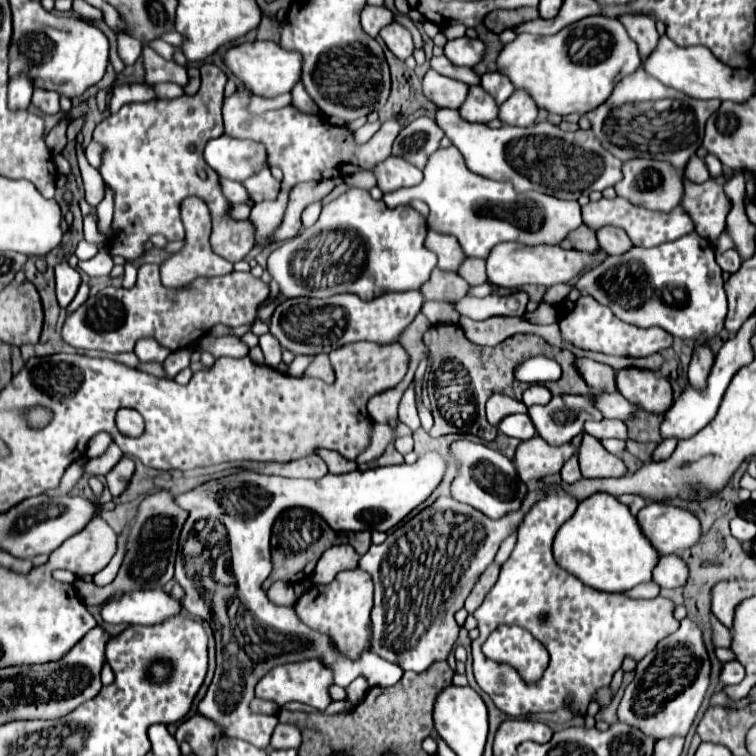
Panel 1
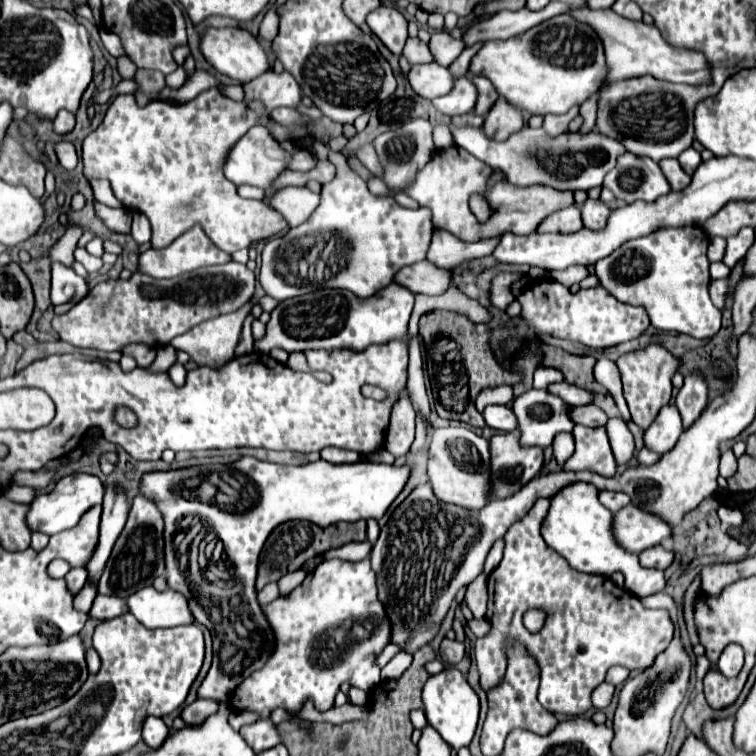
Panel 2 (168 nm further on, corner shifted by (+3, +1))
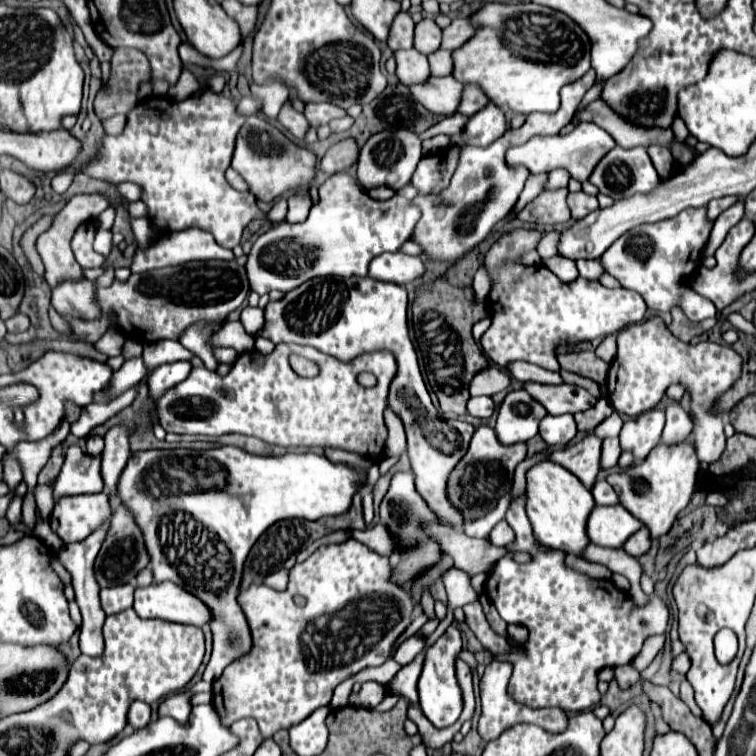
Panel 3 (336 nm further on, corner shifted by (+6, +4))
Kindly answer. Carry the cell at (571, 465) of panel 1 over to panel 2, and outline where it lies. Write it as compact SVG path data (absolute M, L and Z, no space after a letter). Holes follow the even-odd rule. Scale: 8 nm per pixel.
M559 432L553 438L553 454L555 454L559 464L563 464L571 456L573 450L575 450L575 444L573 444L573 434L571 432Z

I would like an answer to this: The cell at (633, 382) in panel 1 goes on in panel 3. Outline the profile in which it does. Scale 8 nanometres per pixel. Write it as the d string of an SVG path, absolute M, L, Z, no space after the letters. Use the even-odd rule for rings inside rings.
M654 317L644 323L630 325L618 335L616 359L608 373L608 395L616 411L633 418L654 409L672 383L686 385L692 395L692 417L696 421L696 427L692 431L696 455L700 461L710 465L720 461L720 453L724 453L726 445L722 419L720 415L710 413L710 407L714 405L718 395L732 387L732 383L740 375L740 367L742 359L732 347L708 341L698 345L682 343L666 329L662 319Z

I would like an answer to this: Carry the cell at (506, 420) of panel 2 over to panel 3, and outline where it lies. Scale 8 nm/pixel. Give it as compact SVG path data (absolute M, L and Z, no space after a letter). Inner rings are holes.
M470 397L468 413L480 419L488 419L494 413L494 401L490 397Z

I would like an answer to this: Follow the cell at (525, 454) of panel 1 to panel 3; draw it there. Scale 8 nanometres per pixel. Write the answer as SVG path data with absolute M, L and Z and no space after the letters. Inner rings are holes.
M486 425L476 429L476 433L470 441L468 453L456 465L456 469L452 471L450 481L448 481L448 497L464 513L466 521L484 517L484 513L488 513L496 507L500 497L504 497L510 491L514 471L516 471L518 463L522 463L526 459L526 455L528 455L528 447L524 443L506 447L498 441L494 429L490 429Z

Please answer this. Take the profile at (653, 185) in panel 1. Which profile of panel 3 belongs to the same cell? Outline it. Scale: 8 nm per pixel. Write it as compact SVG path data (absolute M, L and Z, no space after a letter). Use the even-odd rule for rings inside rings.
M616 145L596 165L588 181L596 185L600 193L618 199L652 191L660 183L660 177L644 147L624 149Z

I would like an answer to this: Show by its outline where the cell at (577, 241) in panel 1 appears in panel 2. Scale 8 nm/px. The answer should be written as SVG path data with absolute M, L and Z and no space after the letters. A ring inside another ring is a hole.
M571 204L567 208L561 208L561 210L555 210L553 214L549 214L537 226L535 232L539 232L539 234L545 234L545 232L571 234L571 232L577 232L579 228L583 228L583 222L581 222L581 216L579 216L579 206Z

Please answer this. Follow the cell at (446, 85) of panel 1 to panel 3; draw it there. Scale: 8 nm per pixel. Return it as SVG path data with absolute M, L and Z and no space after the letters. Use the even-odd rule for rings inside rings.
M408 49L408 51L396 51L396 75L400 79L400 83L404 85L418 85L422 81L428 81L430 73L430 63L428 57L418 53L416 49Z

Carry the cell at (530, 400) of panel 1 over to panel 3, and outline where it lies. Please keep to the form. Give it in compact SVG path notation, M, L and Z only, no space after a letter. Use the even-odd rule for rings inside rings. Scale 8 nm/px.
M526 229L512 231L508 235L500 237L500 241L496 241L492 245L492 249L488 251L486 261L484 261L488 273L494 279L494 287L488 295L488 309L492 313L492 325L482 335L480 343L484 347L484 353L490 357L490 361L502 369L506 369L512 361L526 361L526 363L559 372L560 366L555 353L558 343L577 344L578 341L594 341L594 339L606 337L610 333L616 333L616 331L624 329L626 325L640 323L640 321L644 321L644 315L646 315L646 303L636 291L628 291L622 287L606 289L598 281L590 281L584 277L578 277L572 283L564 283L546 267L520 265L518 263L520 255L526 251L532 251L536 247L536 243L540 241L540 237L542 235L538 231L526 231Z

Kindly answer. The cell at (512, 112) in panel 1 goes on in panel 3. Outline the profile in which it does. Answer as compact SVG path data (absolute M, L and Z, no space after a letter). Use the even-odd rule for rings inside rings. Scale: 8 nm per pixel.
M488 103L476 115L472 115L464 129L464 133L470 137L470 145L480 145L480 147L488 147L506 131L508 131L508 121L502 109L492 103Z

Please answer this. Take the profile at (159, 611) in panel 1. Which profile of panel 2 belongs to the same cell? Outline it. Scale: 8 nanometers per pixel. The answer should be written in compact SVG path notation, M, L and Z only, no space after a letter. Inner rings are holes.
M147 586L131 594L127 604L131 614L145 628L167 628L195 622L185 596L175 590L157 592L153 586Z

